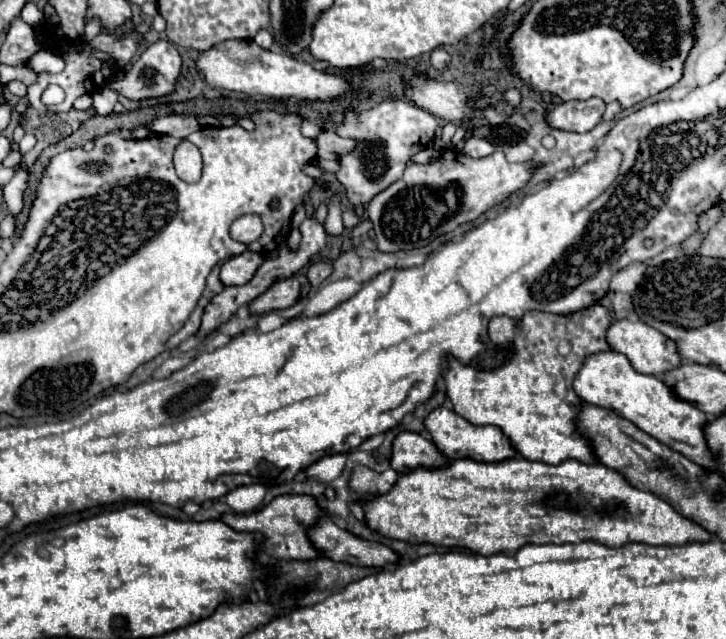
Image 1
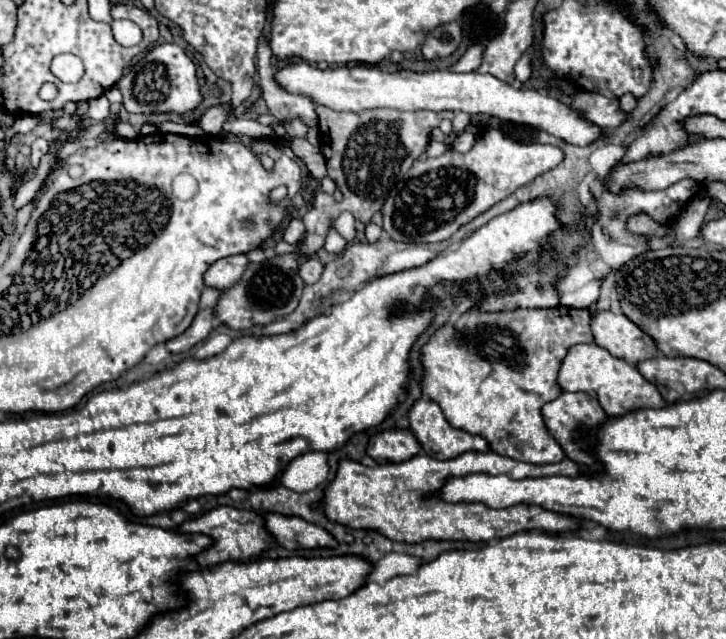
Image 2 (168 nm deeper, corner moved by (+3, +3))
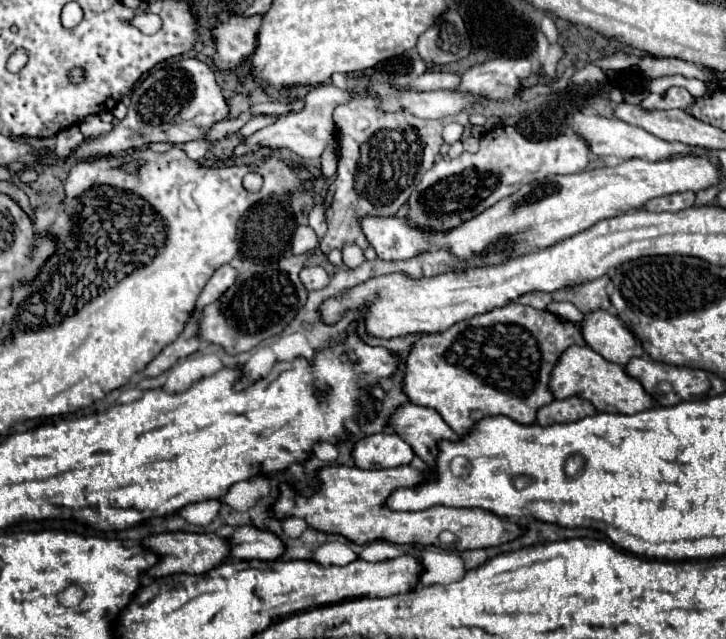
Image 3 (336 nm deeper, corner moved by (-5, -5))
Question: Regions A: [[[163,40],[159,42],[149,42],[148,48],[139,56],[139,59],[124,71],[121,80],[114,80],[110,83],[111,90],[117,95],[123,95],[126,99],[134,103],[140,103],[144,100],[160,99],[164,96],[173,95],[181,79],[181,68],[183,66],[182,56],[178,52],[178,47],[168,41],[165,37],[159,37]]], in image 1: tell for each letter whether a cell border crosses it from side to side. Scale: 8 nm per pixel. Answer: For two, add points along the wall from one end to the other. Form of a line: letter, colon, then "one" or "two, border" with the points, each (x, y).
A: one

